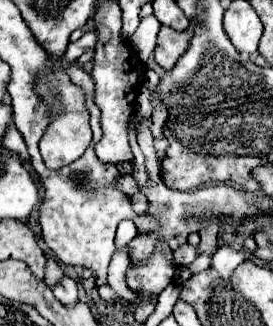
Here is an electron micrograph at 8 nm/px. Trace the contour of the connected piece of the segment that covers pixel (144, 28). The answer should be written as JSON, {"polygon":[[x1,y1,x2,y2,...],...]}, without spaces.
{"polygon":[[147,16,141,18,139,28,135,30,135,34,129,40,129,46,133,48,133,52,137,54,137,58,145,64,149,60,149,56,153,54,155,46,157,46,157,34,159,34,159,20,155,16]]}

